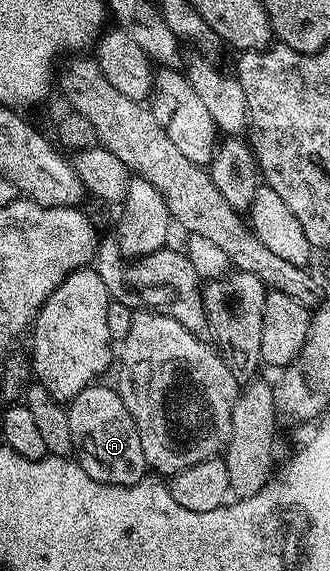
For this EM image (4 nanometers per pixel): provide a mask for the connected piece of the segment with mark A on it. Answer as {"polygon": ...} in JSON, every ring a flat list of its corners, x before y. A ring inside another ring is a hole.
{"polygon":[[94,382,87,385,83,390,79,390,76,398,68,401,67,415,71,448,75,453,77,463,91,478,104,484,134,484,146,479,147,476,143,442,139,442,139,430,123,402,123,398,117,393,116,387,109,385,108,388,107,385,101,383,105,382]]}

